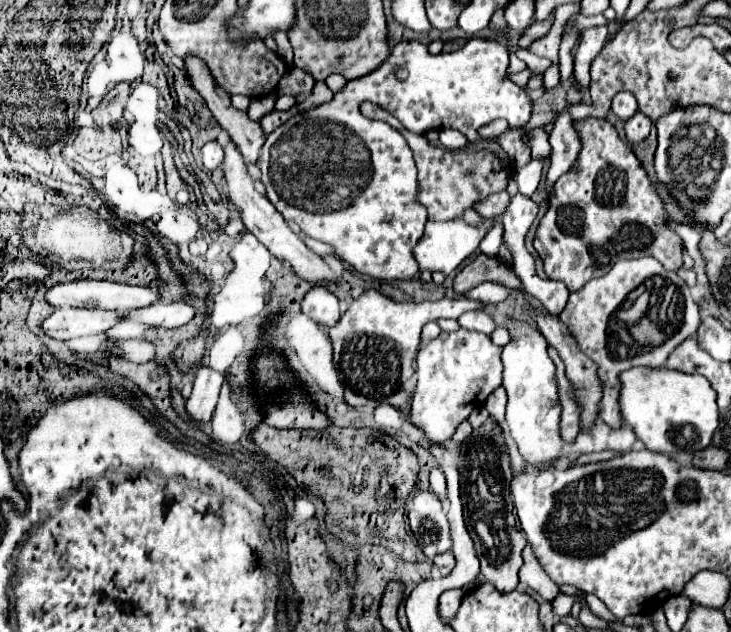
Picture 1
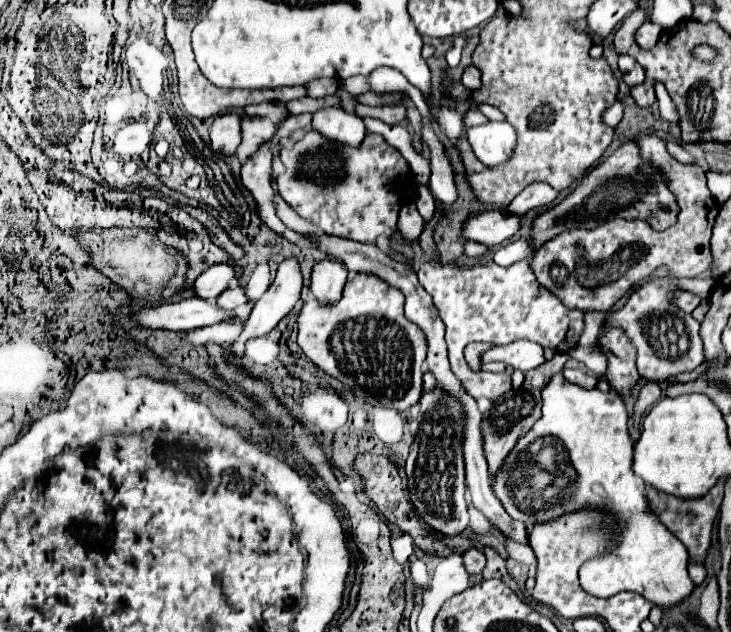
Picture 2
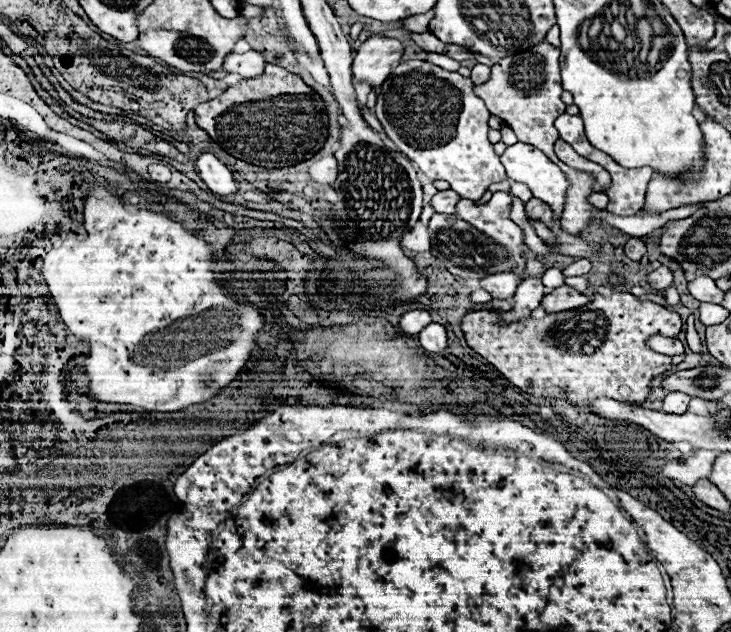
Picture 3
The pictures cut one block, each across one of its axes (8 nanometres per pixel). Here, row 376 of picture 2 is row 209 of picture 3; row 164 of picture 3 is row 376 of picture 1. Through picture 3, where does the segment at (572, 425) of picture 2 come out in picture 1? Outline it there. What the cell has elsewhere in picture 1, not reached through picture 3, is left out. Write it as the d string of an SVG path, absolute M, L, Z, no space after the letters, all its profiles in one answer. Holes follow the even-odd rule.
M508 318L508 332L512 336L512 342L506 344L502 352L504 362L504 388L508 392L508 406L506 406L506 422L510 428L512 438L518 444L518 450L526 464L540 466L540 464L552 464L554 460L566 458L574 462L582 454L592 452L604 452L604 450L616 450L616 452L628 452L632 444L636 442L636 434L628 424L622 424L622 428L614 430L608 424L604 424L600 418L594 420L594 424L586 430L580 430L578 436L572 442L566 442L560 436L560 414L562 404L558 396L558 382L556 382L556 366L548 356L548 344L544 336L532 328L526 322L520 322L516 318Z

